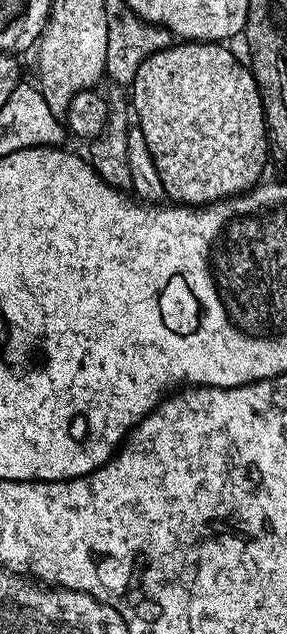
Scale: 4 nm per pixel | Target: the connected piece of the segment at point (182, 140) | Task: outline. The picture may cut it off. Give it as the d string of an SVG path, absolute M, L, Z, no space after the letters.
M175 42L169 48L152 54L152 58L148 58L148 62L144 62L144 66L140 66L140 70L136 70L136 78L132 85L134 112L138 115L136 124L143 130L148 150L151 151L152 162L156 162L156 171L160 173L160 182L164 182L167 197L178 206L214 204L216 201L224 200L228 196L241 196L243 192L250 191L263 179L262 171L266 168L268 137L260 90L256 86L256 78L250 73L249 67L243 61L241 64L226 48L229 47L222 42Z

